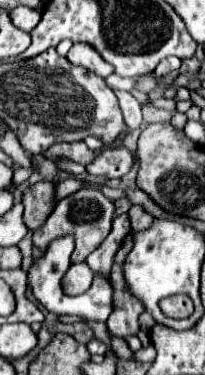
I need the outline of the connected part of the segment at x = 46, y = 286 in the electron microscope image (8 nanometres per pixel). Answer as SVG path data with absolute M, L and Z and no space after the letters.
M64 235L58 237L50 243L52 249L46 249L46 253L42 253L40 259L36 259L28 271L28 289L32 291L34 299L38 303L42 303L44 309L48 309L50 313L56 315L80 315L86 321L106 321L108 315L112 313L112 283L110 279L104 277L94 277L92 287L82 293L82 295L66 295L62 291L62 277L66 275L68 267L72 265L70 255L74 251L74 235Z

